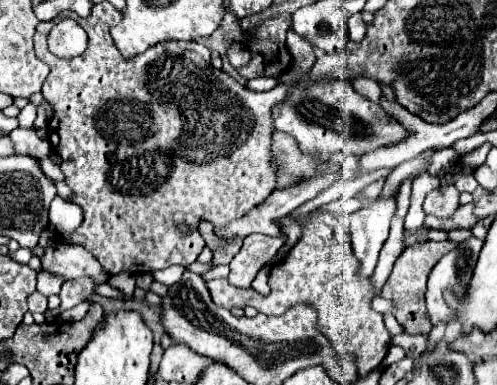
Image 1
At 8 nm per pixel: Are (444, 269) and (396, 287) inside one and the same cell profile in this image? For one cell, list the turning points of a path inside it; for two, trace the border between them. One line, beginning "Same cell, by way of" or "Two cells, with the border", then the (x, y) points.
Two cells, with the border (433, 325), (428, 317), (425, 296), (428, 277), (433, 266), (445, 254), (454, 250), (458, 244)

